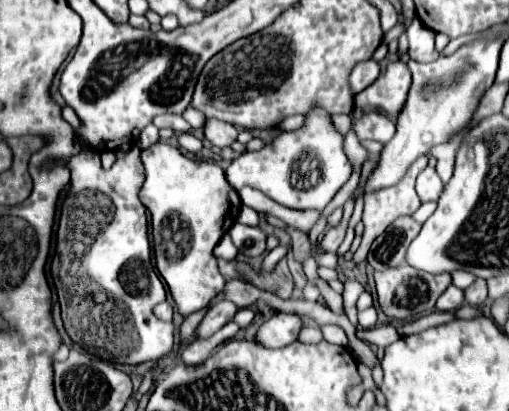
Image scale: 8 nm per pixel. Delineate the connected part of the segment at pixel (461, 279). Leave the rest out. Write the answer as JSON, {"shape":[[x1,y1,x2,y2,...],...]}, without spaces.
{"shape":[[454,272,452,274,452,284,454,286,458,286,458,288,468,288,472,282,476,280,476,276,472,276,472,274,468,274,468,272]]}

